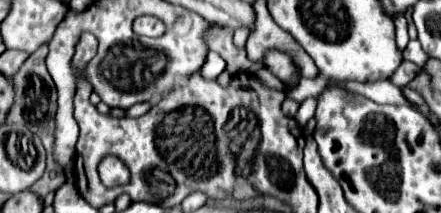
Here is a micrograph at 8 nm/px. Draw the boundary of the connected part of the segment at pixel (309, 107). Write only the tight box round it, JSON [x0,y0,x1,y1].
[294,97,316,127]

